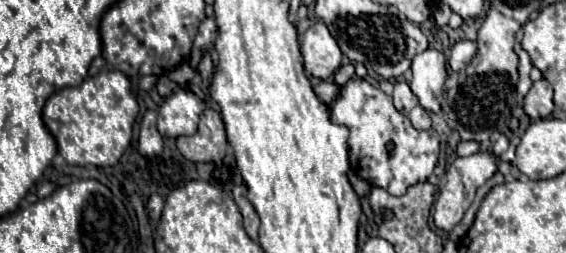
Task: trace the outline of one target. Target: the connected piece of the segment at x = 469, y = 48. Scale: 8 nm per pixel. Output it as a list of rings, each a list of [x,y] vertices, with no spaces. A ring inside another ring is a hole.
[[[461,40],[461,42],[457,42],[453,48],[451,48],[451,58],[449,58],[449,66],[451,66],[451,70],[453,72],[459,72],[459,70],[463,70],[469,62],[471,62],[471,58],[475,56],[475,42],[471,42],[471,40]]]

